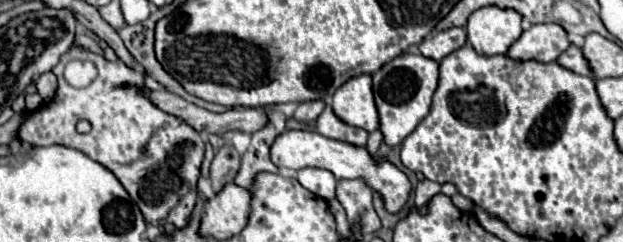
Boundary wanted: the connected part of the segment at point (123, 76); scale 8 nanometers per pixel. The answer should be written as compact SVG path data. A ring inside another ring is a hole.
M70 48L52 72L58 78L56 96L38 110L28 112L18 132L22 142L28 142L30 146L70 146L100 162L120 180L130 198L138 204L146 222L154 226L164 226L170 212L174 212L182 196L188 194L188 210L184 206L184 220L188 222L196 202L196 182L200 178L200 162L204 158L204 140L184 120L162 112L142 94L146 72L128 68L122 60L108 62L104 56L82 48ZM82 58L96 64L98 76L86 88L72 88L64 80L64 66L70 60ZM80 120L88 120L92 124L88 134L78 134L76 124Z

